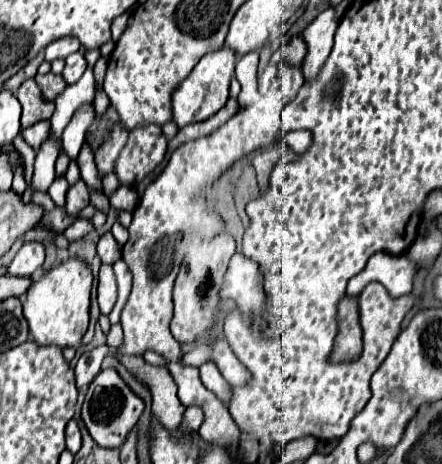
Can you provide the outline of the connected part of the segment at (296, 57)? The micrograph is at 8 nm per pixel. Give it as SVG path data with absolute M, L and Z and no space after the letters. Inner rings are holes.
M294 35L284 47L282 47L284 61L290 65L301 65L306 56L306 43L302 35Z

